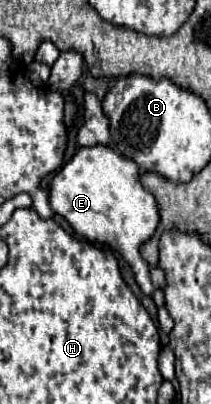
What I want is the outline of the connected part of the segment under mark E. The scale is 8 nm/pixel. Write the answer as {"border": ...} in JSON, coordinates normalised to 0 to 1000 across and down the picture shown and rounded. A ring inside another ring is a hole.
{"border":[[[512,359],[379,364],[237,448],[237,512],[256,527],[294,532],[379,587],[559,621],[616,656],[673,725],[730,725],[711,661],[673,646],[654,616],[673,597],[701,597],[730,582],[749,557],[749,512],[730,488],[664,458],[654,408],[635,399],[559,384]]]}

